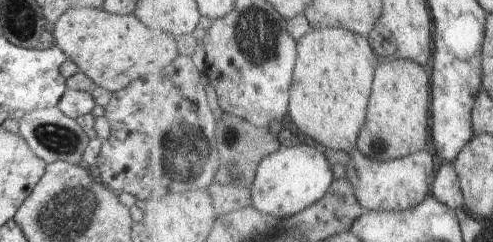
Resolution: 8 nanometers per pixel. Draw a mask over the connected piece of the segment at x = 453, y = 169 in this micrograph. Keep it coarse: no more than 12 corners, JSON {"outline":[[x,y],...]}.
{"outline":[[446,161],[433,195],[455,209],[465,208],[466,193],[458,167]]}

